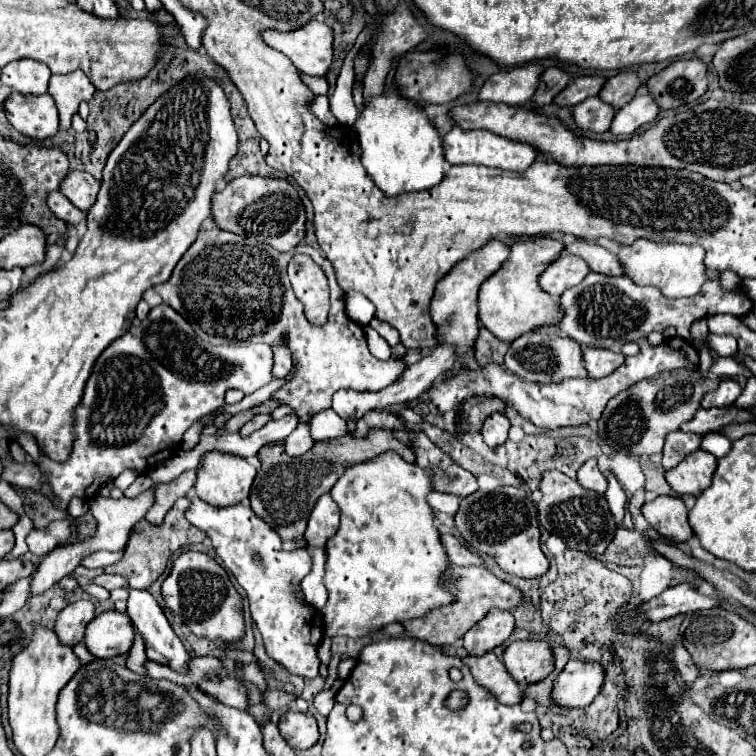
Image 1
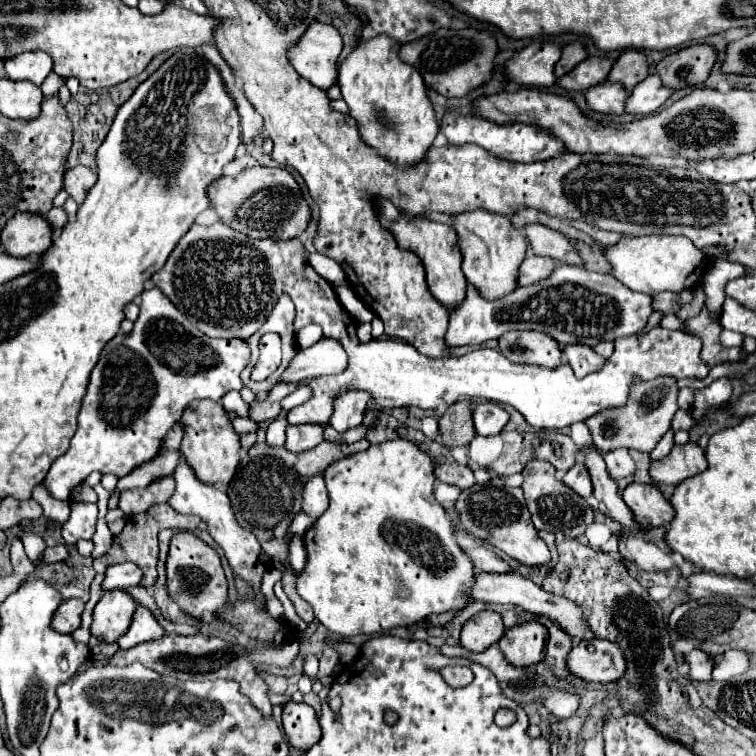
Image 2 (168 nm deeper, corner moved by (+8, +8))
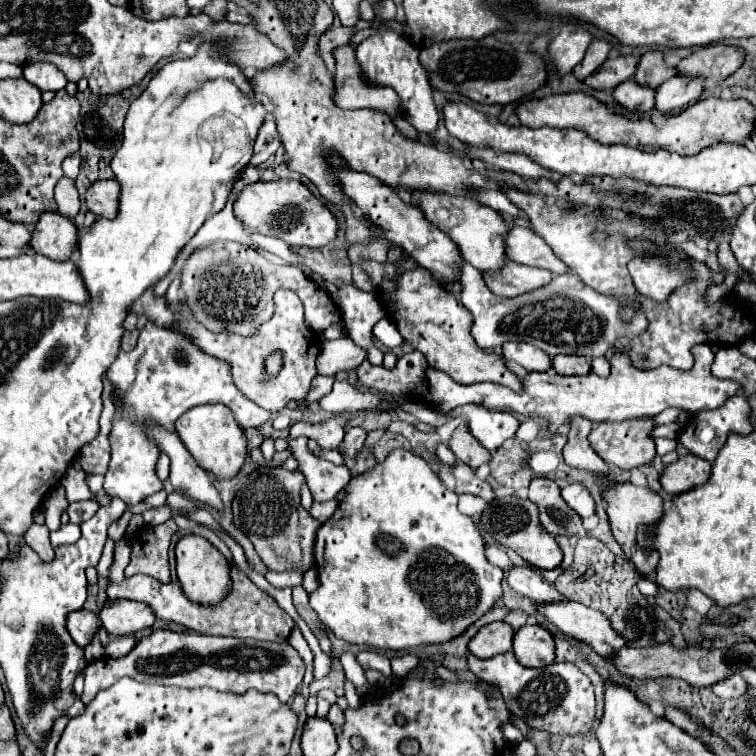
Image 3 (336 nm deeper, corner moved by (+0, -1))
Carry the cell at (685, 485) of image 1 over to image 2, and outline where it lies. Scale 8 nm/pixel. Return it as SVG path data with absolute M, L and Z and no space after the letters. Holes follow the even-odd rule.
M688 442L688 444L674 446L666 458L654 460L650 464L650 476L662 478L662 480L654 480L654 482L680 484L682 480L702 472L704 468L706 468L704 448L694 442Z

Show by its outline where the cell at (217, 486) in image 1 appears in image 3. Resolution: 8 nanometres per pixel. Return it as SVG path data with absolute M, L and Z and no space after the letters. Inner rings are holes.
M198 405L186 411L176 421L176 433L192 453L196 463L204 467L204 471L212 473L216 479L232 479L244 465L246 459L246 435L242 427L236 423L232 411L224 405Z

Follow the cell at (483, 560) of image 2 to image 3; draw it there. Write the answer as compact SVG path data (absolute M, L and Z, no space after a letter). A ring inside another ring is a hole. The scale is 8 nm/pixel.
M512 567L510 571L510 587L526 595L528 599L536 603L556 603L562 601L564 595L556 591L554 585L550 585L536 569L532 567Z

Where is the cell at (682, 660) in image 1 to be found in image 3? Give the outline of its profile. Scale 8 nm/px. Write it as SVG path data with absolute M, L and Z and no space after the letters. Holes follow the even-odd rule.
M732 675L732 679L724 679L724 683L716 683L712 691L724 699L736 699L748 691L748 683L740 675Z

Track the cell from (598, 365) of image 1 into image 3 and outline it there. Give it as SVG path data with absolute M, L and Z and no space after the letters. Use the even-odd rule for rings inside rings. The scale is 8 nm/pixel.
M556 355L552 367L558 375L586 375L590 373L590 361L580 355Z

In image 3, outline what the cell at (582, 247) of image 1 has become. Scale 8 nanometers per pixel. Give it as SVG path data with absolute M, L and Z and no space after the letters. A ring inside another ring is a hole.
M516 225L506 233L504 243L506 243L506 259L514 263L548 269L552 273L568 271L568 267L564 267L564 263L560 263L560 259L556 259L552 249L544 243L544 239L540 239L532 229Z

